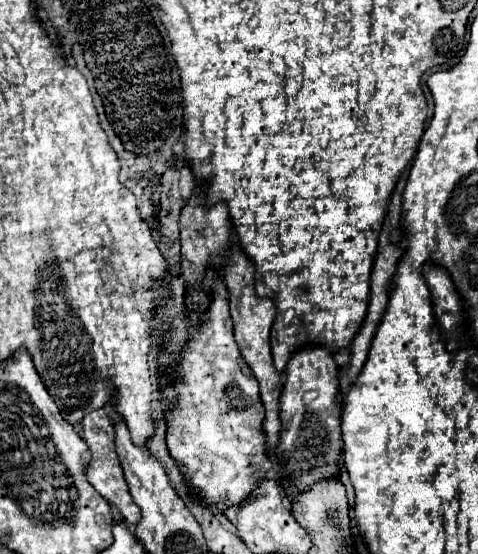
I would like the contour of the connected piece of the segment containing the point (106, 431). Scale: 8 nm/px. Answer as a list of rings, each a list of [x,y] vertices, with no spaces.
[[[98,408],[98,412],[92,412],[88,414],[84,420],[82,420],[82,438],[84,442],[88,444],[90,452],[92,452],[92,462],[86,470],[86,478],[88,482],[96,488],[96,492],[100,496],[104,496],[114,508],[118,508],[120,516],[126,520],[128,526],[136,526],[138,520],[140,520],[140,508],[134,504],[130,492],[128,492],[128,484],[124,480],[124,472],[120,468],[120,460],[118,460],[118,454],[116,454],[116,442],[114,442],[114,424],[110,420],[110,416],[106,414],[104,408]]]

